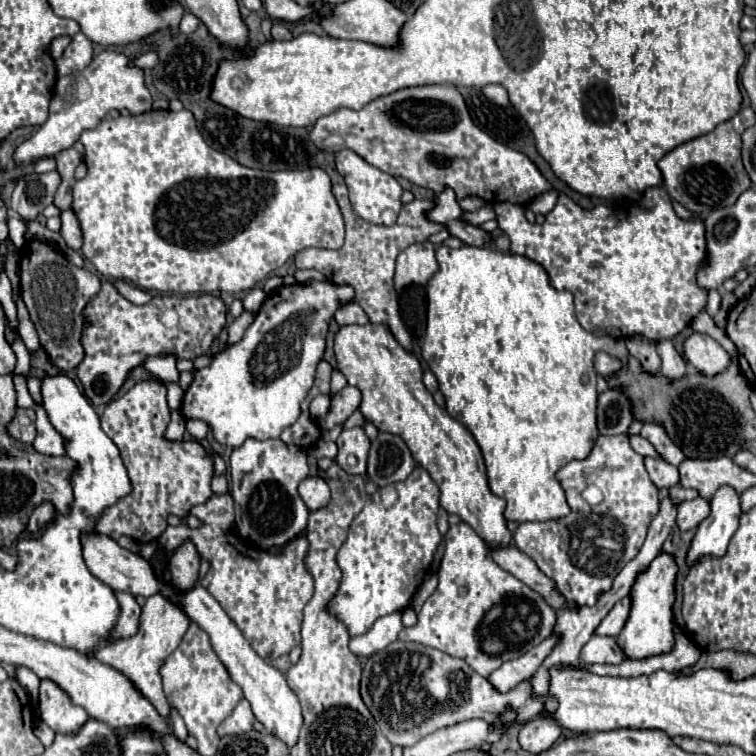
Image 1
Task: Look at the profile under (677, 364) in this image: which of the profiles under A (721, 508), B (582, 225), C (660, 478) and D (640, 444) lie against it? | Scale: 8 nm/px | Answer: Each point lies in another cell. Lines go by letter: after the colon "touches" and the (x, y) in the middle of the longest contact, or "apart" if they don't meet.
A: apart
B: touches (664, 339)
C: apart
D: apart

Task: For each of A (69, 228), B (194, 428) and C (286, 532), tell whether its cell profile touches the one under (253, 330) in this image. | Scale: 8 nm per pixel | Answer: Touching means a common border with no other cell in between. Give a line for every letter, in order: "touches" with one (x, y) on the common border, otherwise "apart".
A: apart
B: touches (199, 419)
C: touches (255, 439)

